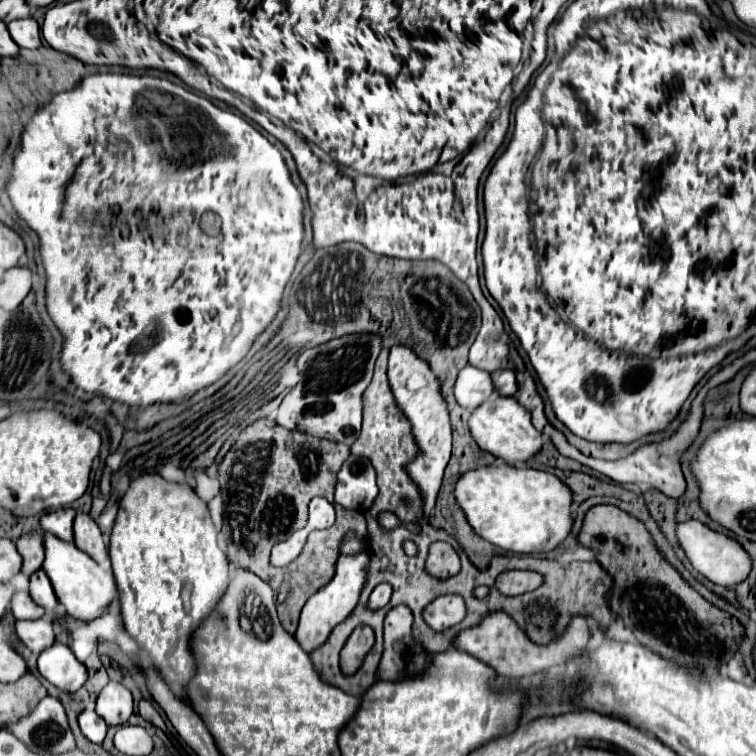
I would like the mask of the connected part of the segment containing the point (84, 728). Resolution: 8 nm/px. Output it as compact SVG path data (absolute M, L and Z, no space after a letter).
M83 711L79 715L79 727L81 733L91 741L91 743L101 743L105 739L107 723L95 713L95 711Z

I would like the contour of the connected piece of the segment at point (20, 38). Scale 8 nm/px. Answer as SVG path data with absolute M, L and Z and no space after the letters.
M33 17L11 21L7 27L19 47L25 47L25 49L41 47L41 31L39 31L39 25Z

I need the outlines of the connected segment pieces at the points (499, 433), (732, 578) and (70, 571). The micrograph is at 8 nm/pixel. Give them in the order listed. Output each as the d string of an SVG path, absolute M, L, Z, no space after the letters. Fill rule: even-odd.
M495 395L493 399L487 399L485 403L481 403L469 419L469 431L471 431L473 441L483 451L489 451L495 457L507 459L507 463L527 461L543 445L541 433L531 425L531 413L527 409L523 409L515 397Z
M693 519L679 523L675 529L675 535L677 535L677 541L679 541L681 549L685 551L687 559L695 567L695 571L701 573L703 577L707 577L711 583L731 587L749 575L749 571L751 571L749 555L743 551L743 547L735 539L731 539L723 533L711 531L701 521L693 521Z
M41 533L43 547L45 547L45 561L43 571L47 573L59 603L63 609L81 621L93 621L115 607L115 581L113 575L103 571L87 553L77 549L75 543L59 541L59 537L51 537L51 533Z

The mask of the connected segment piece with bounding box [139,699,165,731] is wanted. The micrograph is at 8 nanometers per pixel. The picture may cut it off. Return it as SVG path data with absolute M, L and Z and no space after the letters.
M143 699L143 701L139 703L139 715L141 715L145 721L149 721L149 723L153 723L155 727L159 727L159 729L163 729L163 731L165 731L165 721L163 721L161 713L153 707L153 703L151 703L151 701Z

